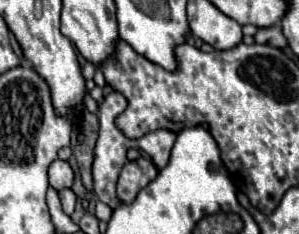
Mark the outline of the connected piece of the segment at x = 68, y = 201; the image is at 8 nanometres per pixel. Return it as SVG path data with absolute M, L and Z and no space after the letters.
M61 190L59 192L59 198L61 198L61 206L63 206L63 212L65 214L73 214L75 210L75 202L77 202L77 196L73 194L73 190Z

